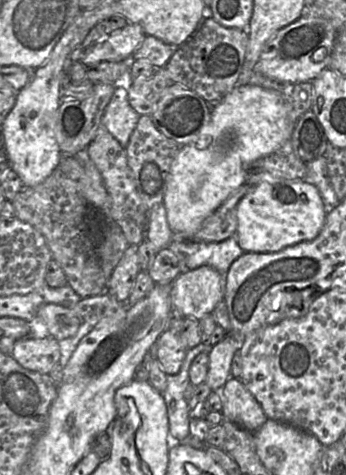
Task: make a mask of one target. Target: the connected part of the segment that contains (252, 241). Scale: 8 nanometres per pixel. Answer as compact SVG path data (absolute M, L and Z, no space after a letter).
M268 179L239 202L235 237L244 253L277 253L286 247L315 239L324 226L327 212L314 185L300 179Z

